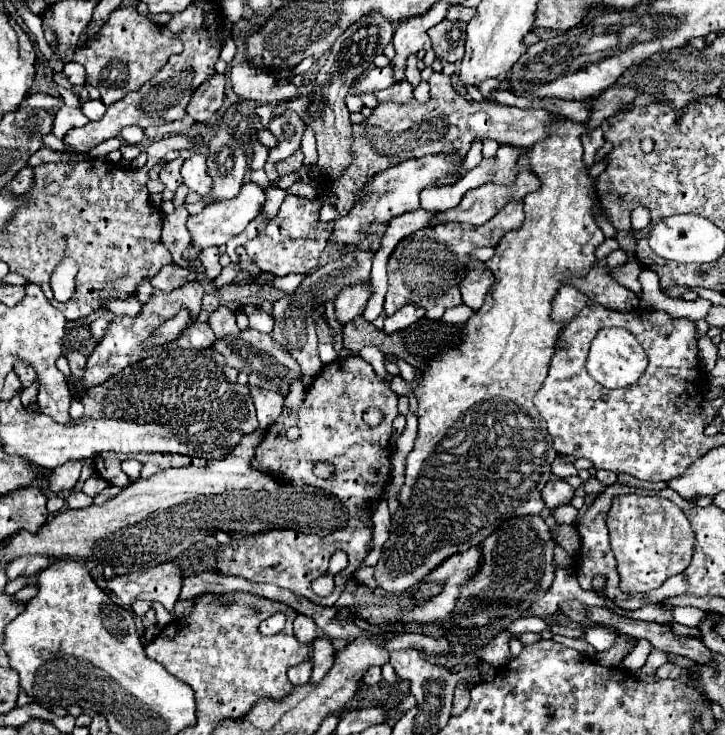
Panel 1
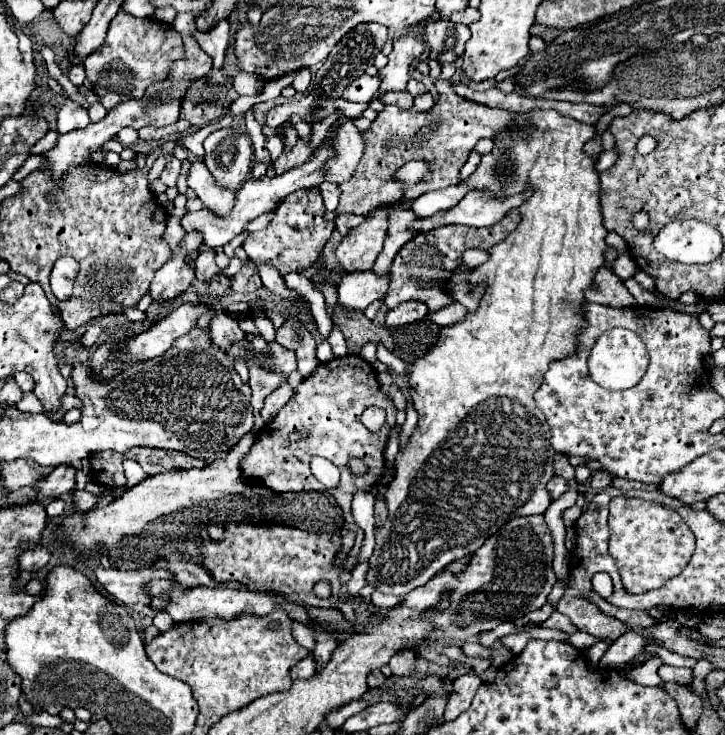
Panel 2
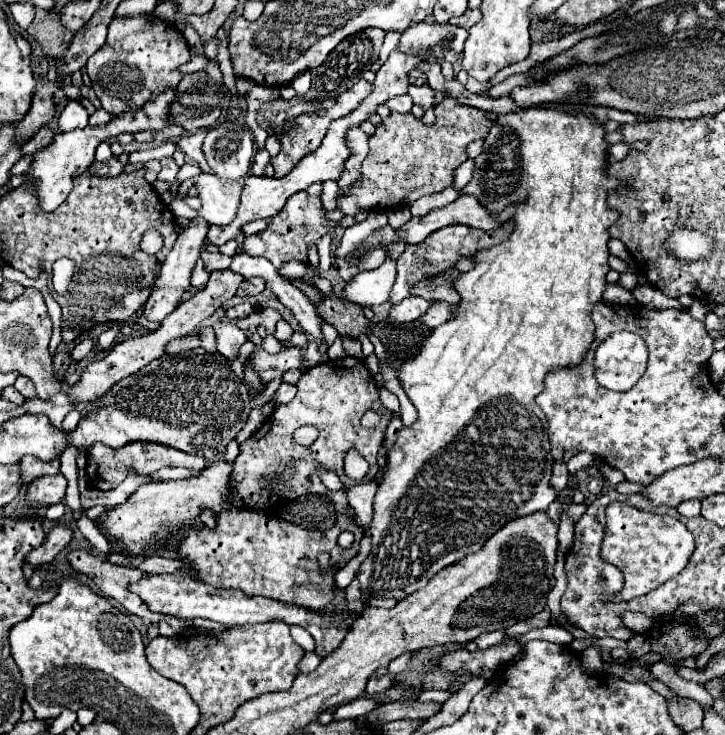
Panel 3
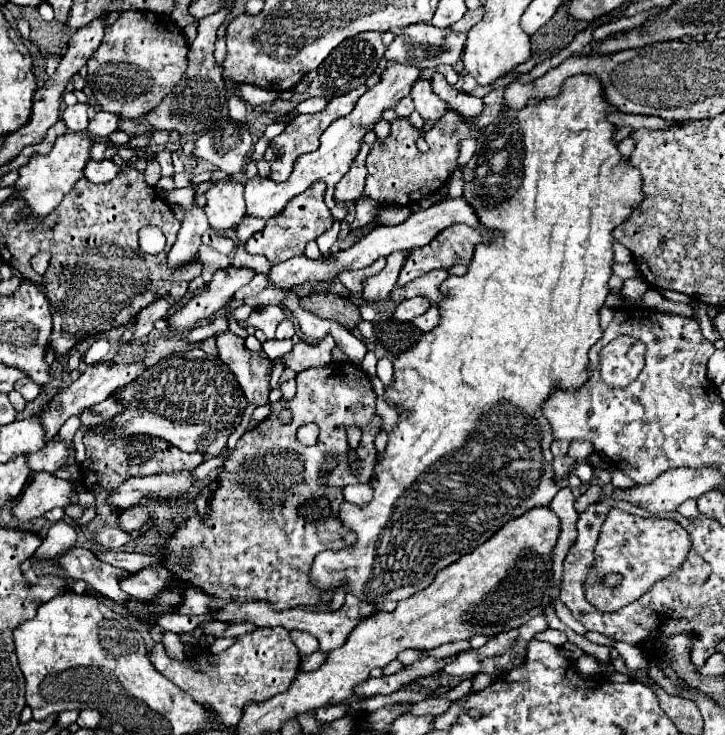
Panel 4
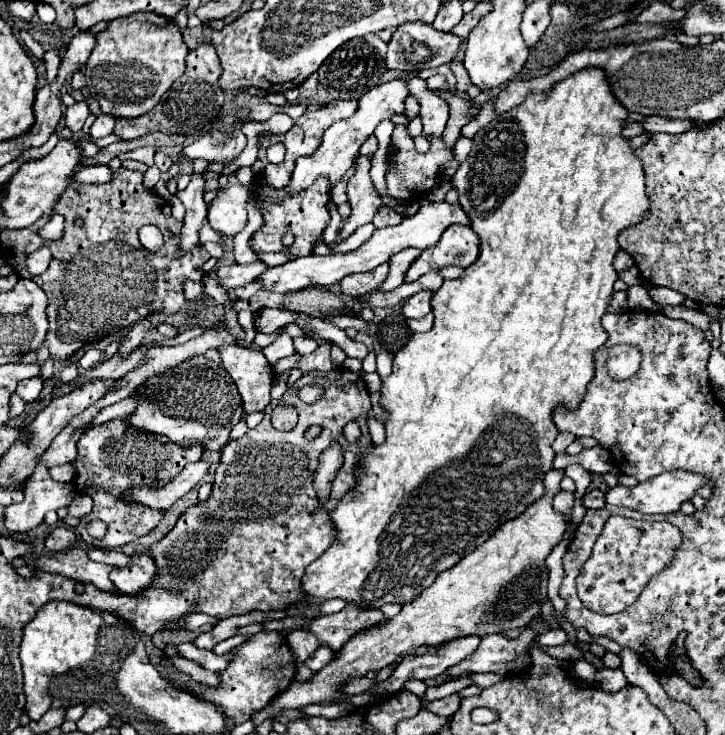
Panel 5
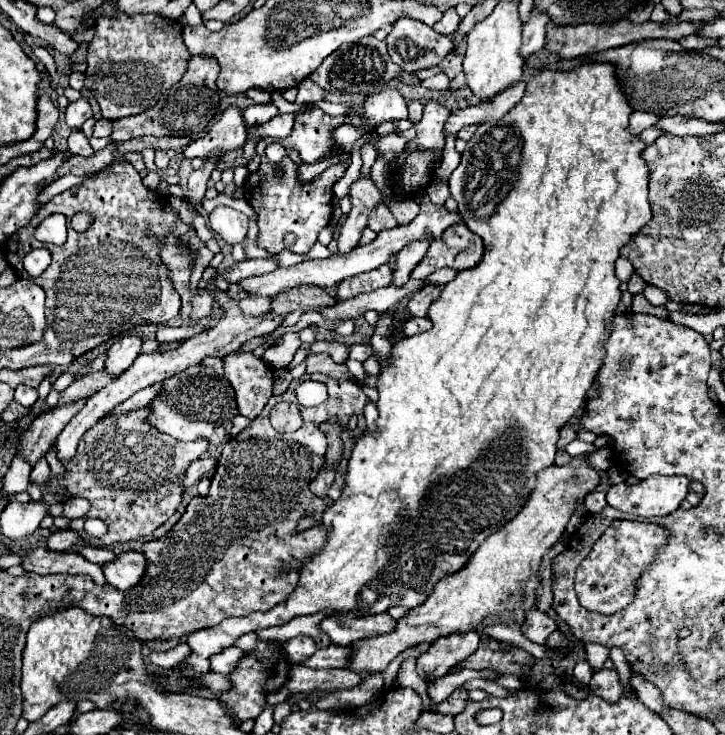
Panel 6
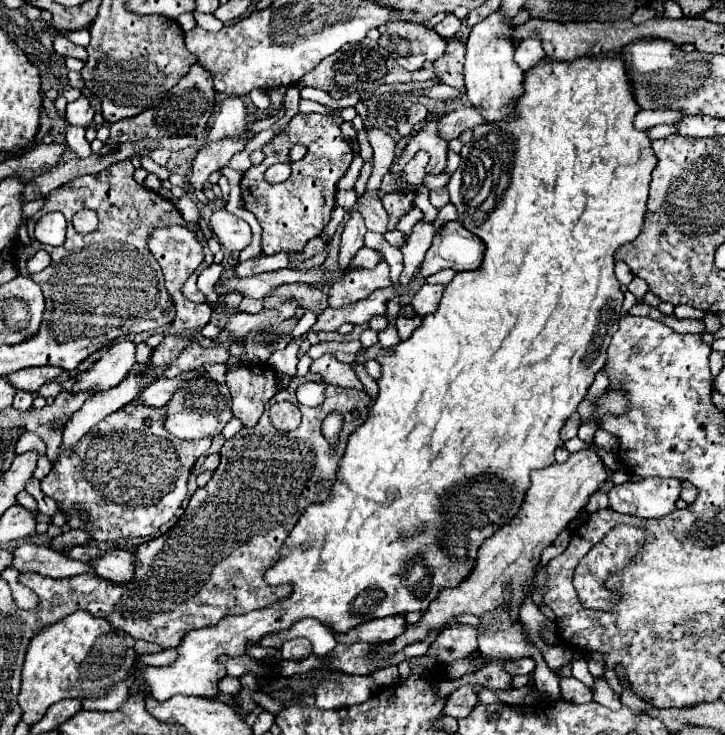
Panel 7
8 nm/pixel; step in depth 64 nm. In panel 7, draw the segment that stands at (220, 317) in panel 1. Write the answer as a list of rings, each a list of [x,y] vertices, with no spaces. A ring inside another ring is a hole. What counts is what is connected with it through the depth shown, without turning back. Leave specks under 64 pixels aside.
[[[236,364],[236,368],[226,374],[226,384],[228,384],[230,396],[232,396],[232,416],[238,418],[244,428],[254,428],[258,424],[266,402],[278,392],[276,373],[267,365],[261,366],[264,374],[262,374],[260,366],[244,366],[244,364]]]

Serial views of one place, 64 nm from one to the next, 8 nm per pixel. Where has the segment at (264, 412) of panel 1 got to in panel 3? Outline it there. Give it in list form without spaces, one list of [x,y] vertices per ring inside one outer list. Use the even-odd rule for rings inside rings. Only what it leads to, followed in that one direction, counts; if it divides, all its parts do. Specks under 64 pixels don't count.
[[[282,382],[280,384],[280,388],[278,388],[278,392],[276,392],[276,400],[272,402],[274,406],[276,404],[284,404],[284,402],[290,402],[292,398],[294,398],[294,394],[296,394],[296,384],[286,384],[286,382]]]

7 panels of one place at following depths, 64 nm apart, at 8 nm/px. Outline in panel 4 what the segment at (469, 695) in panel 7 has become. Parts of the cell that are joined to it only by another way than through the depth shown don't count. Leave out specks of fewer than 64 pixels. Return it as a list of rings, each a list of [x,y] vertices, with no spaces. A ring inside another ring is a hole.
[[[432,698],[432,700],[424,700],[424,702],[418,702],[410,708],[410,714],[414,716],[420,716],[420,714],[432,714],[432,716],[440,716],[444,714],[448,708],[450,708],[450,700],[446,698]]]

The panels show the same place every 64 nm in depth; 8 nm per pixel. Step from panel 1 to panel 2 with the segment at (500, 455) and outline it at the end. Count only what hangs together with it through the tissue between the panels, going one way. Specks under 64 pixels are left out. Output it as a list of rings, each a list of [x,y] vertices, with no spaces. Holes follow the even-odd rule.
[[[556,110],[522,112],[516,116],[512,128],[496,132],[492,152],[482,156],[476,172],[466,182],[428,192],[412,204],[412,212],[424,218],[456,204],[456,200],[470,190],[488,192],[492,198],[508,198],[526,188],[534,188],[532,196],[518,208],[518,228],[502,244],[492,246],[488,250],[488,262],[474,268],[468,276],[470,290],[484,284],[478,310],[442,328],[432,350],[408,366],[408,392],[418,410],[418,424],[408,444],[400,448],[394,458],[396,474],[382,494],[388,520],[376,528],[376,548],[366,572],[366,582],[388,584],[388,594],[406,596],[414,588],[424,586],[450,562],[474,554],[484,540],[496,534],[508,520],[544,514],[552,502],[546,484],[554,476],[552,462],[556,452],[550,446],[544,414],[534,404],[534,392],[540,388],[550,362],[576,352],[578,336],[584,330],[584,290],[594,286],[594,276],[598,268],[604,266],[604,238],[608,232],[600,208],[600,176],[596,172],[596,160],[584,152],[584,144],[594,136],[594,126],[562,116]],[[526,118],[528,124],[532,122],[536,128],[532,136],[524,136]],[[514,454],[546,454],[546,480],[536,472],[538,464],[528,464],[520,472],[510,462]]]

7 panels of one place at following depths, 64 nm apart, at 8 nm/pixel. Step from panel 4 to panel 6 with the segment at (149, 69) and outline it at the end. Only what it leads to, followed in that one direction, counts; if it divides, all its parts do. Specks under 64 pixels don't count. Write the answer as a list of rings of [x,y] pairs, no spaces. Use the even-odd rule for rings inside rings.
[[[122,14],[100,16],[94,24],[94,38],[88,44],[88,68],[84,86],[92,92],[102,108],[102,116],[118,120],[152,108],[160,94],[176,84],[190,60],[182,42],[182,24],[156,14]]]

